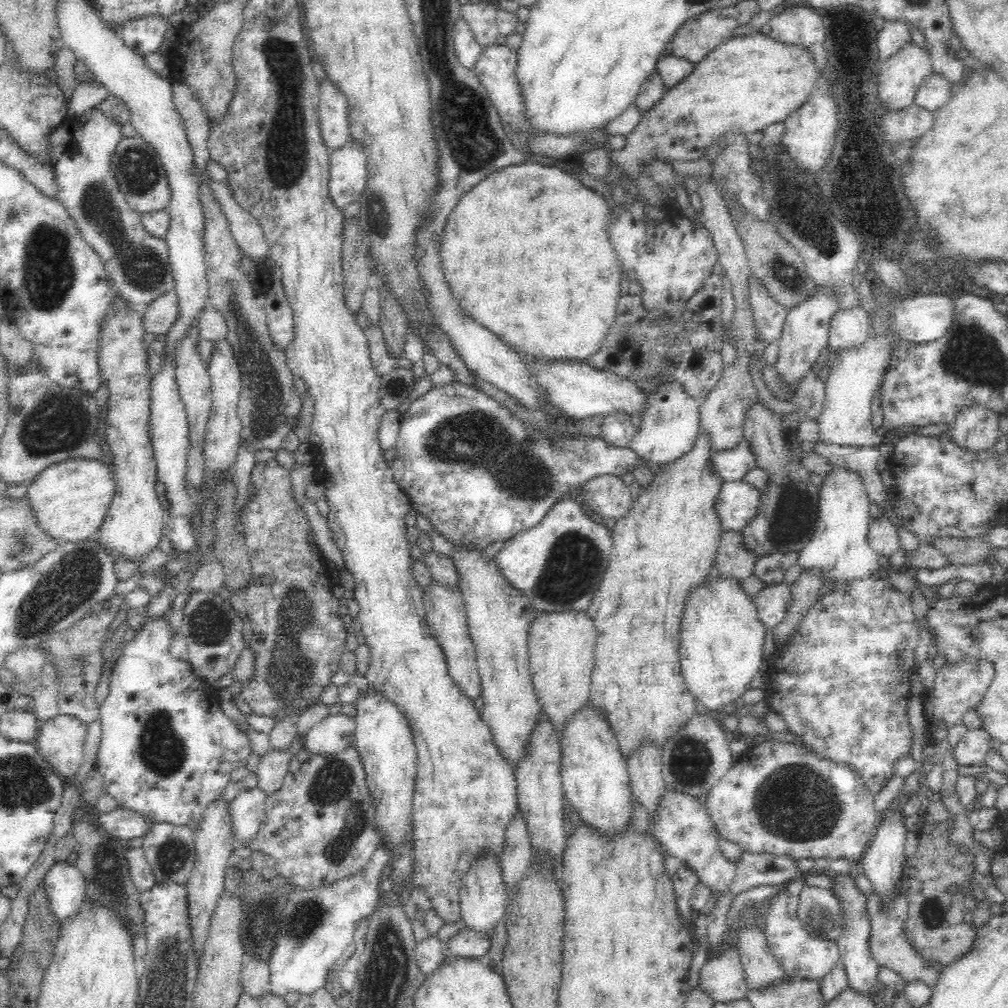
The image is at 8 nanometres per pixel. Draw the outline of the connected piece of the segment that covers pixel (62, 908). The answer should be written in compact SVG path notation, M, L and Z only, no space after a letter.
M56 861L50 870L46 871L43 889L50 905L50 912L59 922L82 906L88 895L82 871L67 861Z

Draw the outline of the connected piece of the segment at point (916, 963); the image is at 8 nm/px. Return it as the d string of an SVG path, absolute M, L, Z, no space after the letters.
M898 895L896 899L887 906L886 910L880 911L875 922L875 931L870 936L870 950L880 967L884 966L894 970L908 983L920 980L924 983L928 983L930 986L936 986L940 974L939 970L927 964L922 957L919 957L903 935L902 927L904 921L908 918L909 906L909 902L906 902L906 899L902 895Z

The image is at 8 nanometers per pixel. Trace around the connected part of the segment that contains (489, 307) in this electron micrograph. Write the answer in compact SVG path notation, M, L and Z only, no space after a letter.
M527 161L523 164L513 164L493 170L464 193L448 215L441 245L441 262L446 282L449 283L452 295L460 304L462 311L497 334L517 353L528 353L551 359L588 360L589 356L598 350L608 327L614 322L617 302L621 296L620 280L623 277L620 276L618 256L606 234L610 219L611 212L606 200L592 188L586 188L582 181L572 178L570 172L558 166L543 166L538 162Z

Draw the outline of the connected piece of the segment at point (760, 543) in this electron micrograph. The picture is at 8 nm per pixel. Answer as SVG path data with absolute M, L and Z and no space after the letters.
M756 404L744 420L743 436L752 441L757 454L756 466L770 471L768 487L761 492L758 515L742 529L742 539L758 556L771 552L798 553L816 532L819 487L810 480L809 471L799 461L804 454L800 447L802 440L797 435L802 418L800 412L781 415L772 413L763 404Z

